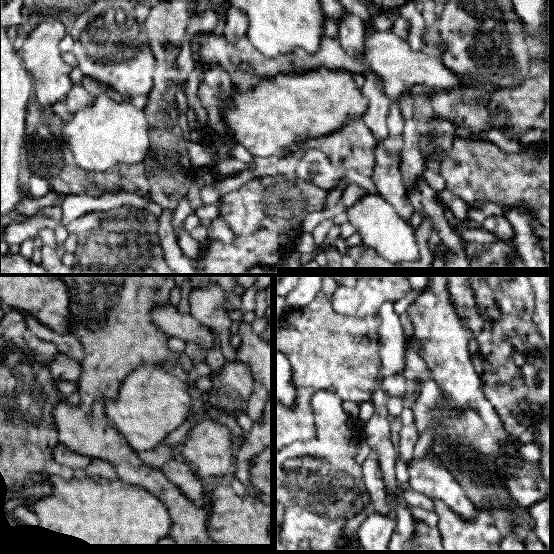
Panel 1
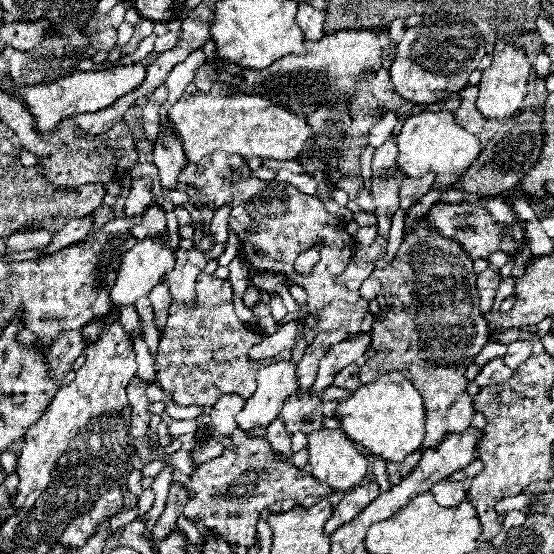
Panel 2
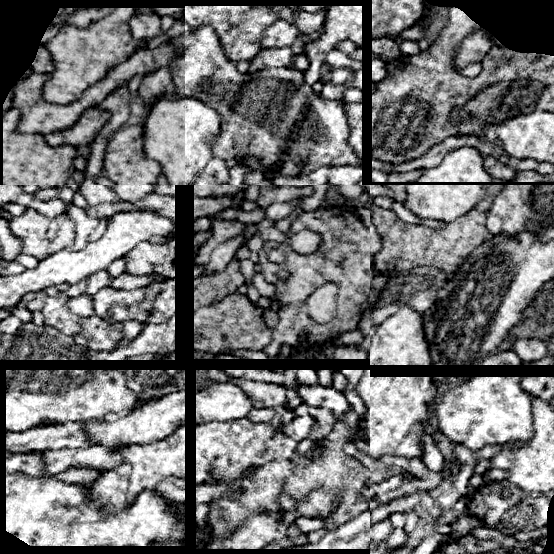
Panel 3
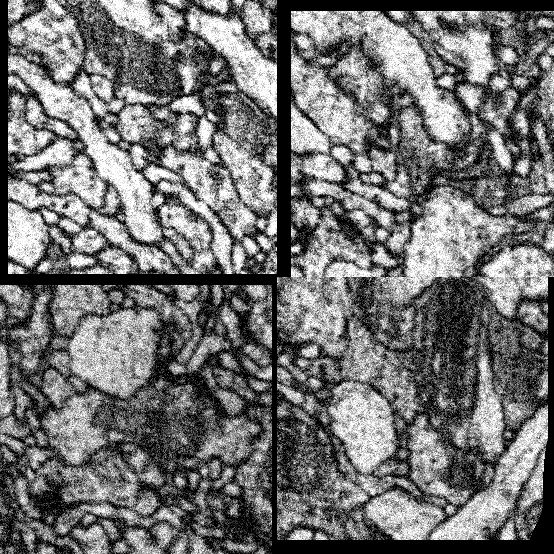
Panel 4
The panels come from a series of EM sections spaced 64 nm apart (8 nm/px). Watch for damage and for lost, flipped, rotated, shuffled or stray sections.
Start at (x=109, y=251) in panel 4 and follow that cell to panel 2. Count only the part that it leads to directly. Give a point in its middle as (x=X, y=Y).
(x=302, y=413)

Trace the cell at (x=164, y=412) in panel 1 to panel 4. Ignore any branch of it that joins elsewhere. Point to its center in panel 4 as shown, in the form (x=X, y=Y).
(x=117, y=354)

